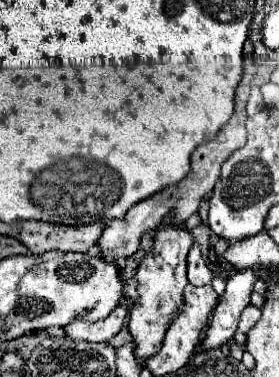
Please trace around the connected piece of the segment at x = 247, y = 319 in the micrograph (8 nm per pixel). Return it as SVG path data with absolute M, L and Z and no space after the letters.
M248 306L246 310L244 310L244 314L242 314L242 320L240 320L240 326L238 326L238 330L240 332L248 332L258 320L260 320L260 316L262 316L262 312L258 310L258 308L254 308L254 306Z

